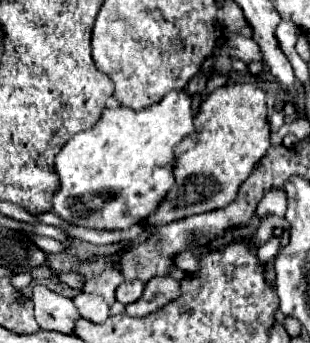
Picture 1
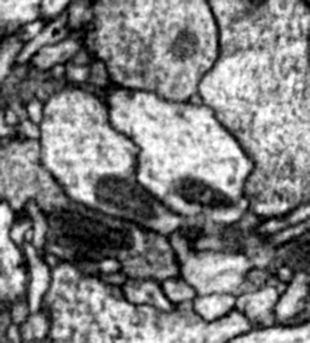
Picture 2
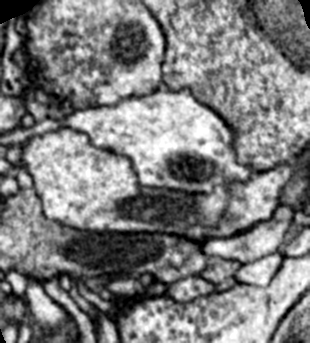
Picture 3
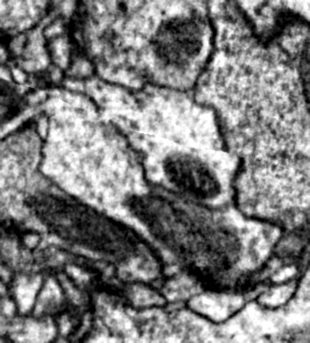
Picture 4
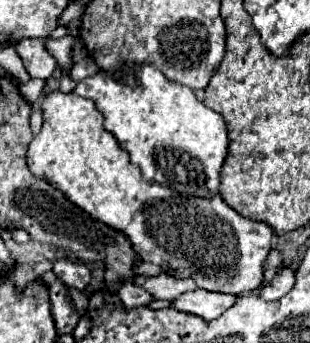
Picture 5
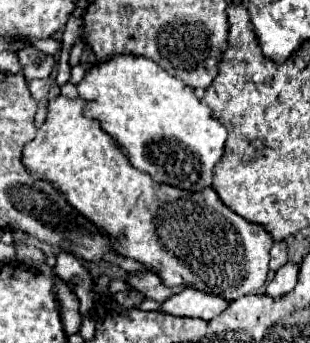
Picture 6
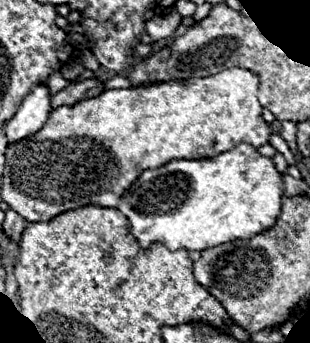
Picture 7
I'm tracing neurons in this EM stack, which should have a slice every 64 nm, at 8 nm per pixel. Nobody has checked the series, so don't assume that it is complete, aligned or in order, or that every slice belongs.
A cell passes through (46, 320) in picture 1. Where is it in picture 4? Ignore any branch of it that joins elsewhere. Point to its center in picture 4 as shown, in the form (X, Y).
(277, 296)

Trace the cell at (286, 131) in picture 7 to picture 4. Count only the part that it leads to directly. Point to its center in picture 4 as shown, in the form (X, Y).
(35, 99)

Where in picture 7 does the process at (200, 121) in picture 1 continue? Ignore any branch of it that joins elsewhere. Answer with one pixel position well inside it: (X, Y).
(86, 154)

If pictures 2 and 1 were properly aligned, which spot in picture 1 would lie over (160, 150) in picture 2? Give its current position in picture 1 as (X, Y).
(149, 150)

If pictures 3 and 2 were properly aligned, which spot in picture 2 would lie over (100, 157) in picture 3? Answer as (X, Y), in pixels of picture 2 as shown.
(111, 136)

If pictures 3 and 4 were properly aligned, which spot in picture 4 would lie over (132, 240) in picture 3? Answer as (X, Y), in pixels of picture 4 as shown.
(114, 227)

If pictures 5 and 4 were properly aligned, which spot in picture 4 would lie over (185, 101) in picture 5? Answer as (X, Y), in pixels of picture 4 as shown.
(177, 98)

